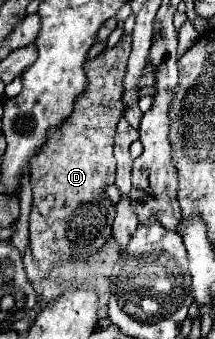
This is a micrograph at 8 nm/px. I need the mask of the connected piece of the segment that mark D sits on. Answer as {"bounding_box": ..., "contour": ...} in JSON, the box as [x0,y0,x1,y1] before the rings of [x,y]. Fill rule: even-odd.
{"bounding_box":[29,35,131,279],"contour":[[[123,35],[115,47],[87,61],[87,91],[75,101],[75,111],[67,123],[51,131],[47,145],[31,159],[33,205],[29,233],[31,253],[39,265],[39,277],[43,279],[63,261],[85,261],[111,237],[115,207],[109,197],[101,193],[115,183],[113,135],[123,113],[123,77],[127,73],[129,53],[131,35]]]}

